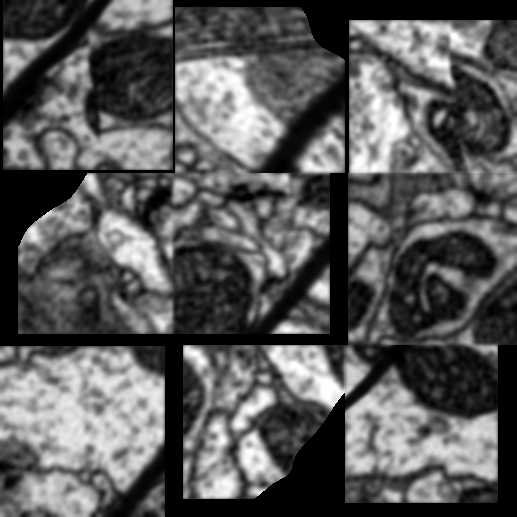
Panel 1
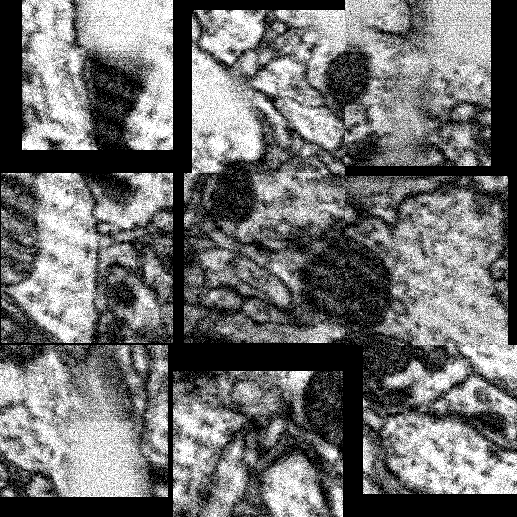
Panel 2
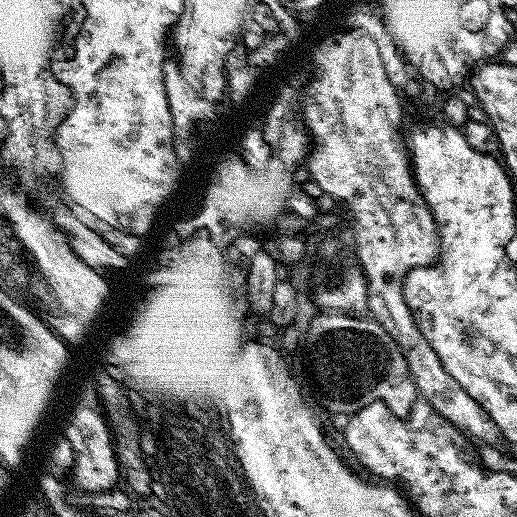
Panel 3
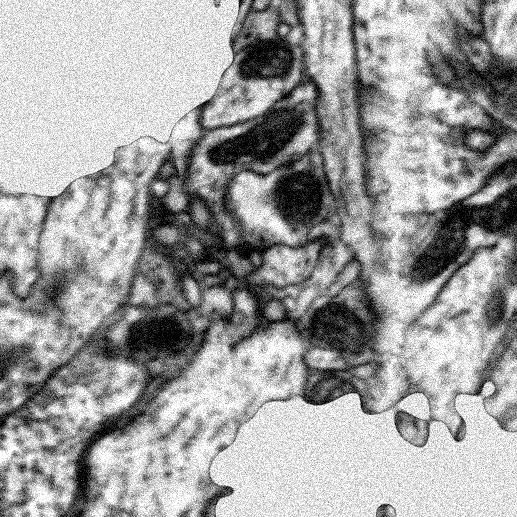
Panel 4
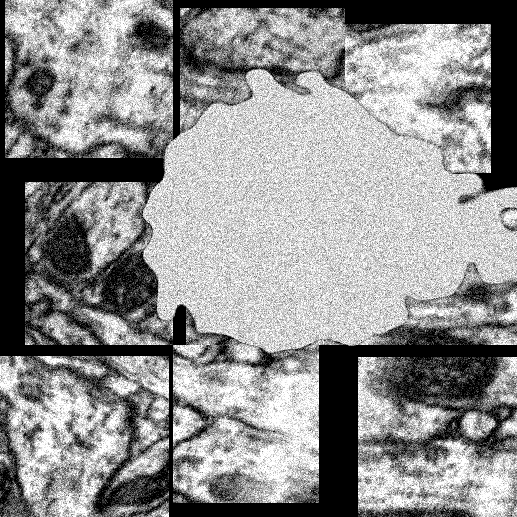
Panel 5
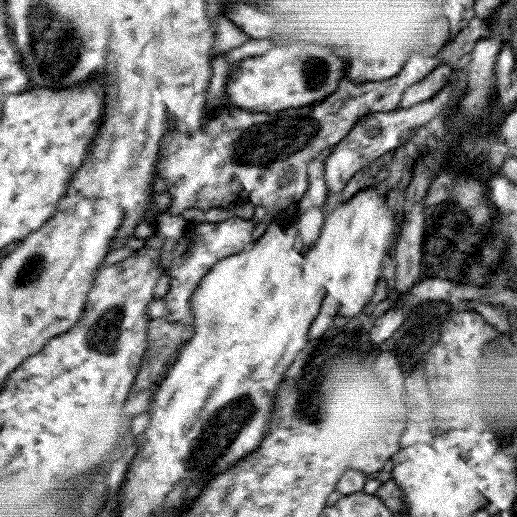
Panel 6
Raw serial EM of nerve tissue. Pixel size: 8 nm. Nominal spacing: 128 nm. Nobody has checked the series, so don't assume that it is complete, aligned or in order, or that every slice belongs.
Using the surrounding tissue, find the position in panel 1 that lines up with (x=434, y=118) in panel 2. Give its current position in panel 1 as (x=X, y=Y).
(x=35, y=146)

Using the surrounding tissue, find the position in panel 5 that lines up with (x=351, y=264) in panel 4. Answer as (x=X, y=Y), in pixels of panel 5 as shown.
(x=194, y=359)

